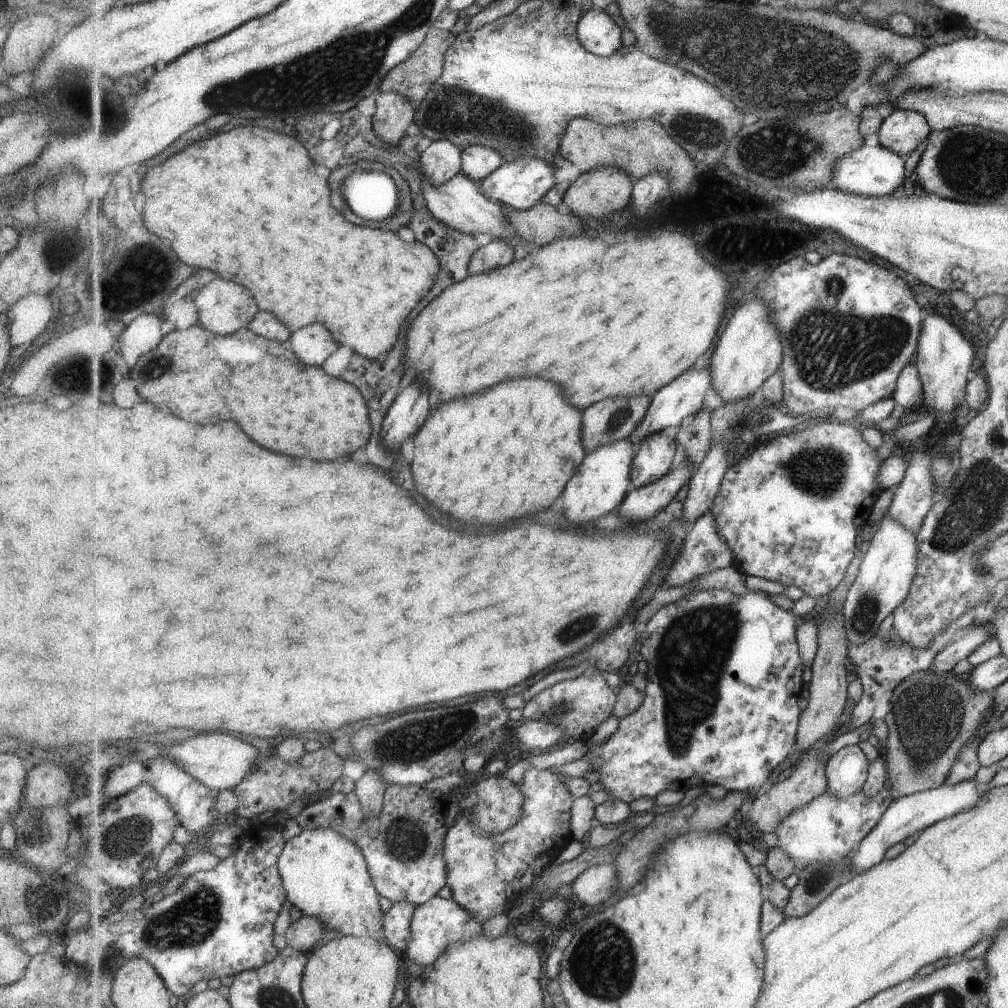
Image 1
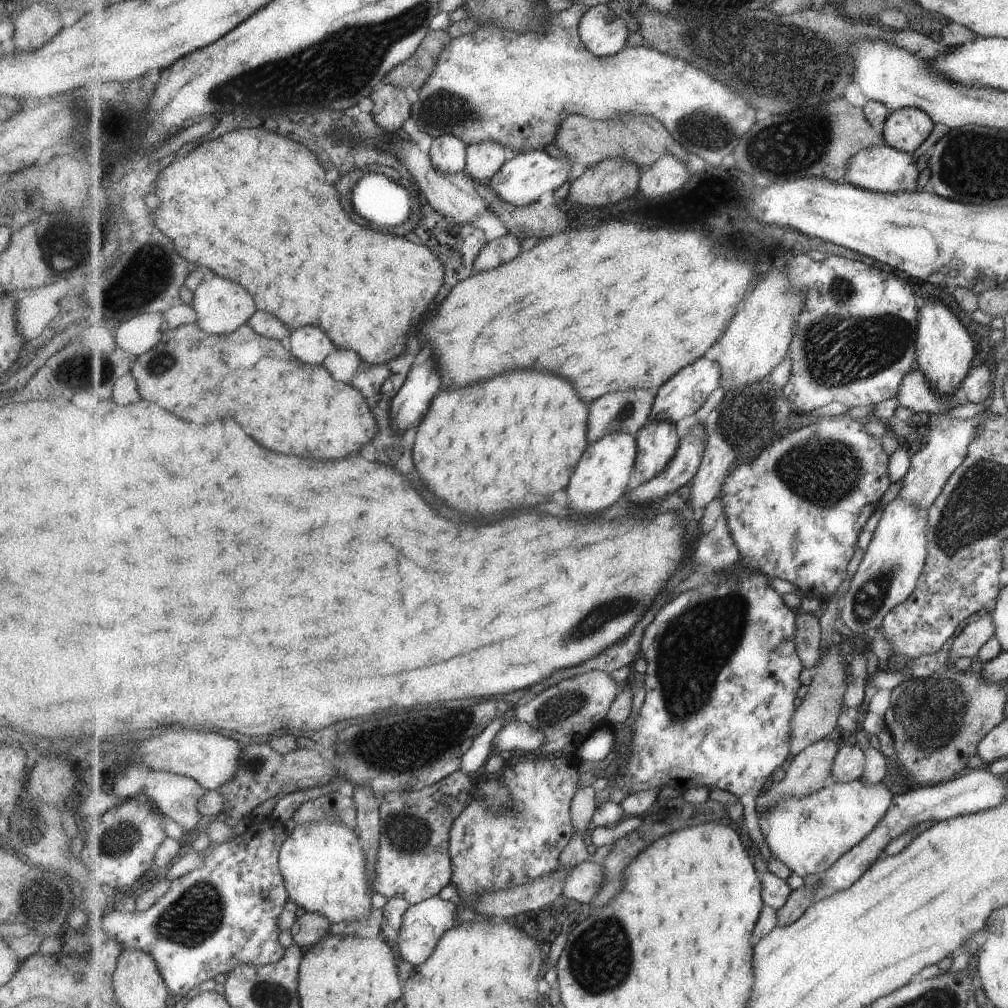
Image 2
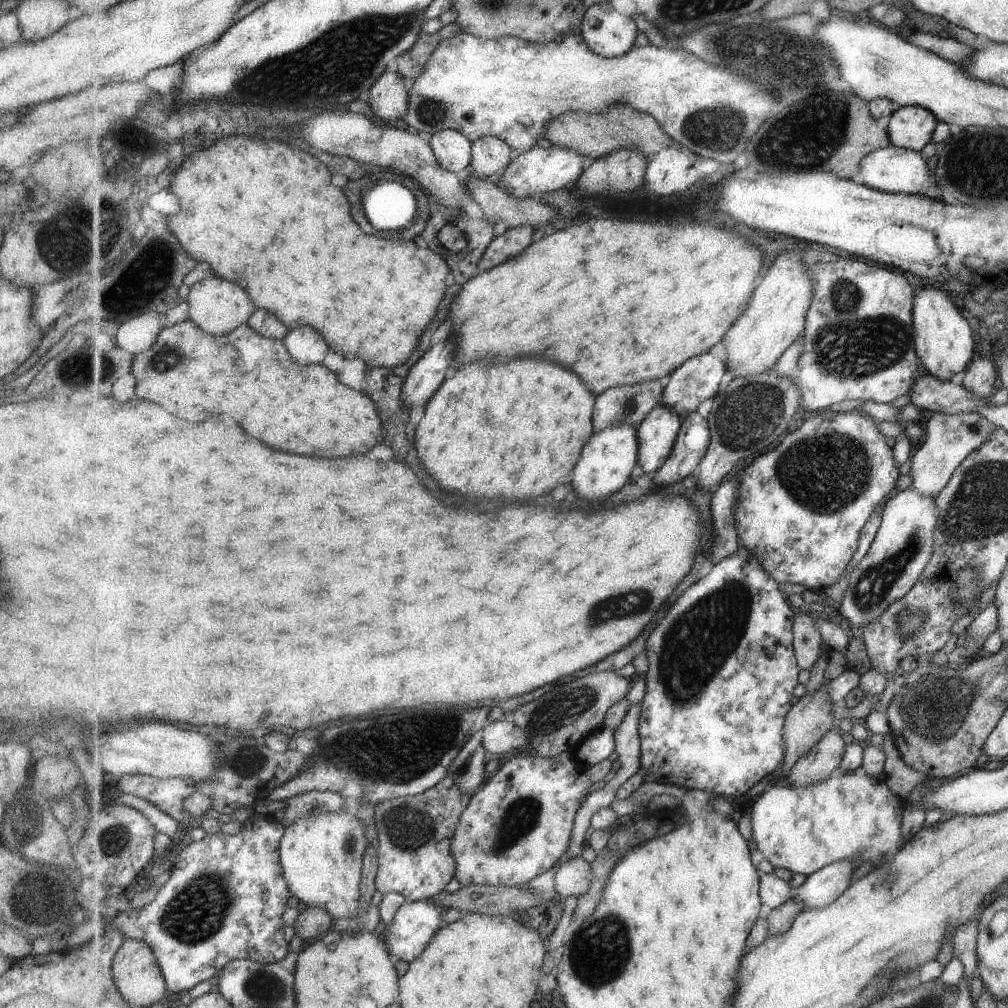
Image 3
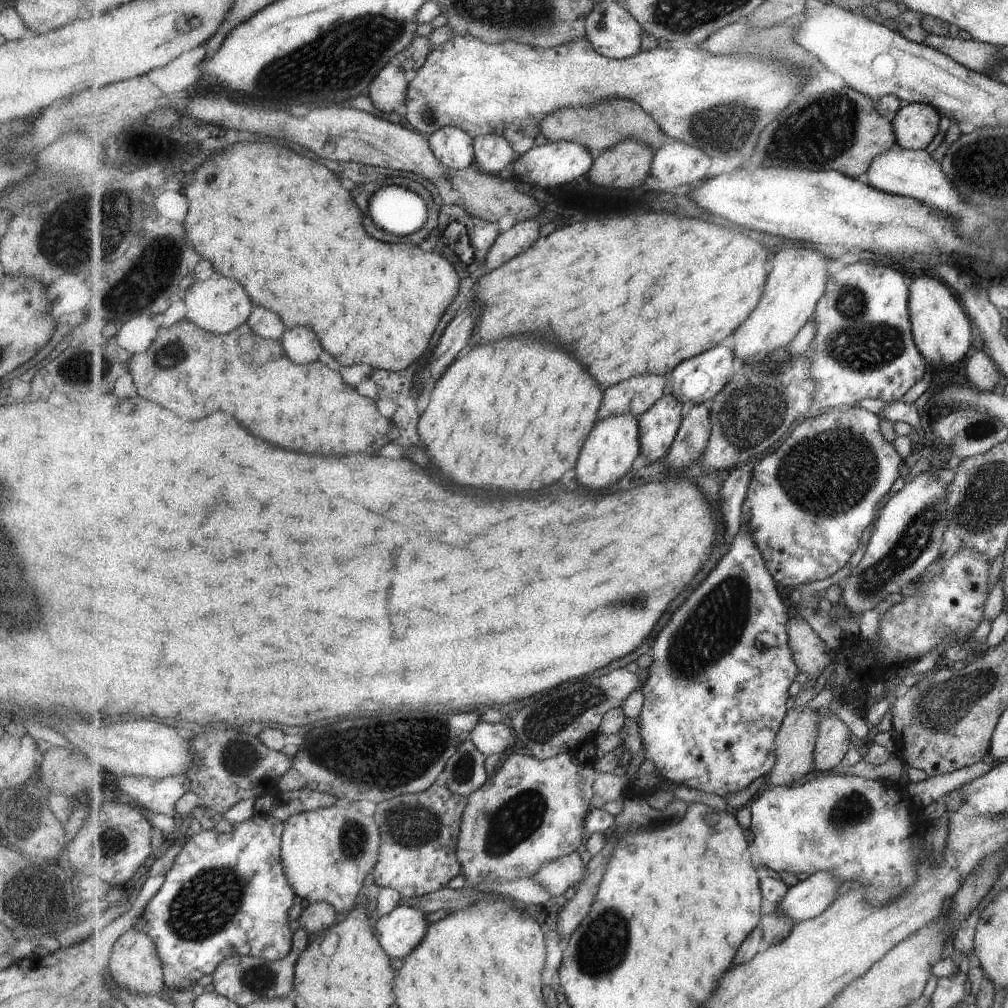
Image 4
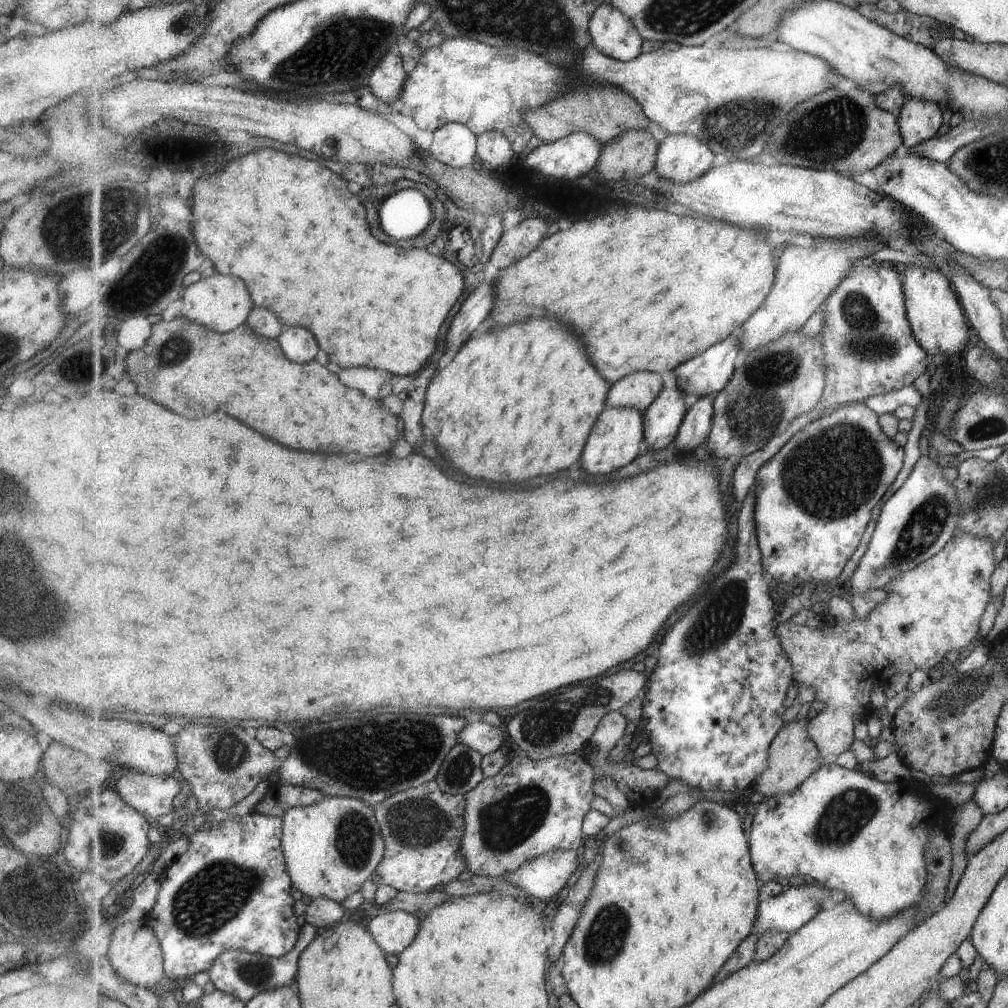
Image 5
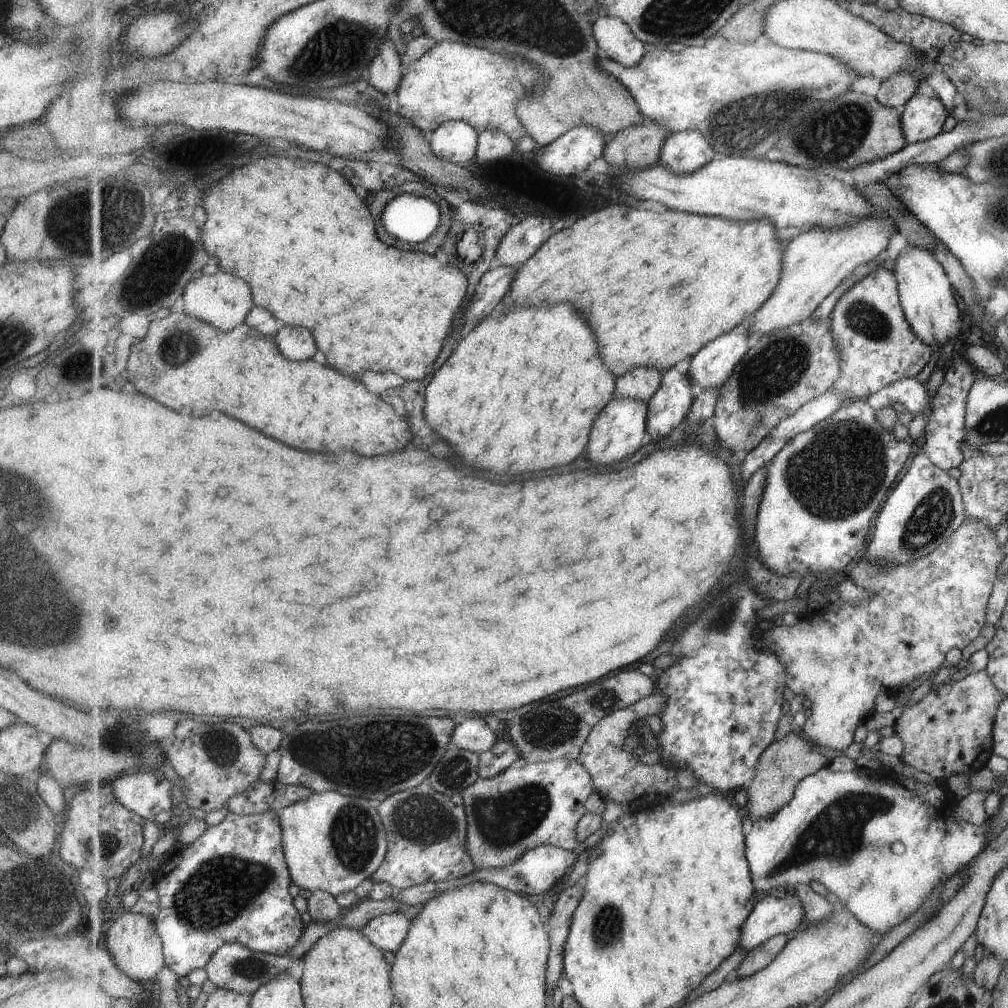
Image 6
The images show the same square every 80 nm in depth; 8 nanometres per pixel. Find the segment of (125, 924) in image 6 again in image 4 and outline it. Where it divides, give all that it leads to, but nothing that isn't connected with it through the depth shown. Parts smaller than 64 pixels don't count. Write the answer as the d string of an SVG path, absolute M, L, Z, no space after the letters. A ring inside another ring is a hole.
M135 928L124 932L116 940L110 960L110 974L119 987L135 995L161 994L166 985L164 964L154 938Z

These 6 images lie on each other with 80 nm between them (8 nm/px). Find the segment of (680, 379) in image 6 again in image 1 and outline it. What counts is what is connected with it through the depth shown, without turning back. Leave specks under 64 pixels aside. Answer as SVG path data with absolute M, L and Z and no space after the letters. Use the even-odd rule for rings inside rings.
M660 433L648 436L637 449L631 473L631 491L656 483L672 471L671 464L679 446L675 439L665 438Z

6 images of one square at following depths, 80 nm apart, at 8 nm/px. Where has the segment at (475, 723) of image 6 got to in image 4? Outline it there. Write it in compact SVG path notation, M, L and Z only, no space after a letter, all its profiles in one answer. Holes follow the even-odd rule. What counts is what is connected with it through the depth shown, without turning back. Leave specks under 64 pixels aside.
M481 721L472 732L471 740L486 755L507 754L511 746L518 746L518 736L508 721L485 723Z

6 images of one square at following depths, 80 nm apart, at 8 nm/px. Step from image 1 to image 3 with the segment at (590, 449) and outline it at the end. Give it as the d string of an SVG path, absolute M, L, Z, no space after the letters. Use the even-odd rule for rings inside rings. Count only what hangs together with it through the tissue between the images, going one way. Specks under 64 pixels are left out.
M645 381L641 385L621 385L607 389L596 398L593 416L595 433L608 429L613 425L625 423L638 429L642 422L650 416L650 412L659 405L666 387L666 381Z

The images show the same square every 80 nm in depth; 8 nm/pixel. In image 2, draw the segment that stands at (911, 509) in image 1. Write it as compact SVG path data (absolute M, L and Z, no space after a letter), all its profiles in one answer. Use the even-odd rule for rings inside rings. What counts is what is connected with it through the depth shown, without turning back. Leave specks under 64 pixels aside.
M985 410L966 420L949 419L941 414L931 416L927 424L929 426L927 442L910 457L909 468L901 479L901 488L897 496L913 503L919 511L927 510L941 492L952 470L962 461L969 441L976 435L979 430L978 424L985 417L987 417Z

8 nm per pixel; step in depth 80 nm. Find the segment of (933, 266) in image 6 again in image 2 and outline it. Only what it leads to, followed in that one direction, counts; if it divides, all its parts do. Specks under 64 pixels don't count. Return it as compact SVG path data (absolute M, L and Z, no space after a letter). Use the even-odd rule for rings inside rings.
M936 300L921 302L917 327L917 368L923 373L928 386L940 397L957 394L975 354L967 330L943 304L939 304Z

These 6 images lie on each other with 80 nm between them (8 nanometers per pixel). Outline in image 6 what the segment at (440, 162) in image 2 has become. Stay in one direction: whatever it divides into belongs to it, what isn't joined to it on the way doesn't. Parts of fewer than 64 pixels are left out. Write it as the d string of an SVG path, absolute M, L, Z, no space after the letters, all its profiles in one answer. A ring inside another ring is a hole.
M446 121L433 132L430 143L440 158L463 165L477 157L479 135L465 121Z

